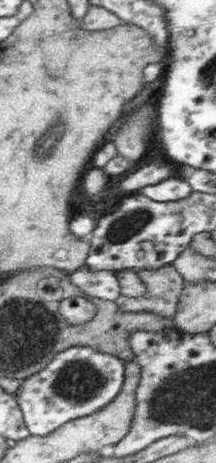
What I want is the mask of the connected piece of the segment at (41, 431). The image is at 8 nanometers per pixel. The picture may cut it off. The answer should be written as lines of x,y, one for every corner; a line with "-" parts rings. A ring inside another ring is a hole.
79,345
61,352
37,375
25,379
17,392
19,406
32,435
46,436
76,419
84,419
108,406
124,388
126,361
90,347

